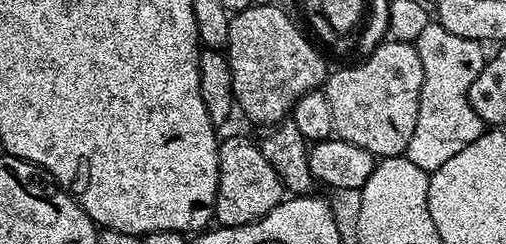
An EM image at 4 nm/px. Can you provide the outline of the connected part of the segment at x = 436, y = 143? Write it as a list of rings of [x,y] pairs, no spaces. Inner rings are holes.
[[[431,21],[428,29],[424,29],[424,33],[420,33],[416,46],[420,65],[424,69],[424,81],[420,89],[420,105],[416,113],[416,129],[412,132],[412,141],[408,141],[405,156],[412,161],[412,165],[420,165],[420,169],[429,173],[440,169],[440,165],[444,165],[444,161],[456,157],[456,153],[460,153],[460,149],[472,145],[472,141],[476,141],[476,137],[480,137],[484,133],[483,121],[470,104],[470,90],[472,81],[476,81],[476,77],[480,77],[480,69],[484,69],[488,51],[483,44],[468,41],[468,37],[456,37],[456,33],[448,33],[448,29],[444,29],[436,21]]]

